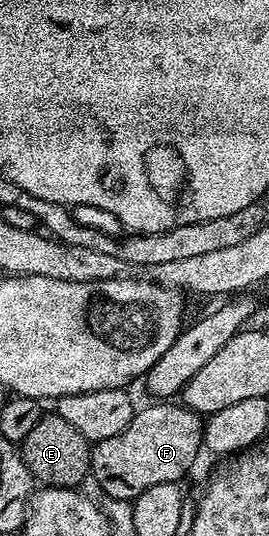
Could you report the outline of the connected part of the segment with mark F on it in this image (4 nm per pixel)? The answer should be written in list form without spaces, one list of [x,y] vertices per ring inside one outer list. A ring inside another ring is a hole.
[[[151,403],[155,405],[147,405],[136,412],[135,417],[129,423],[129,427],[125,427],[125,431],[120,431],[118,435],[112,435],[110,439],[101,439],[94,442],[91,446],[91,472],[90,476],[97,479],[97,483],[101,483],[103,492],[108,493],[113,499],[121,499],[122,501],[132,502],[136,497],[141,495],[141,491],[149,491],[149,487],[157,487],[157,483],[179,483],[182,482],[182,477],[190,471],[195,465],[195,460],[198,459],[199,453],[203,449],[203,427],[205,424],[204,418],[194,410],[187,408],[182,403]]]

